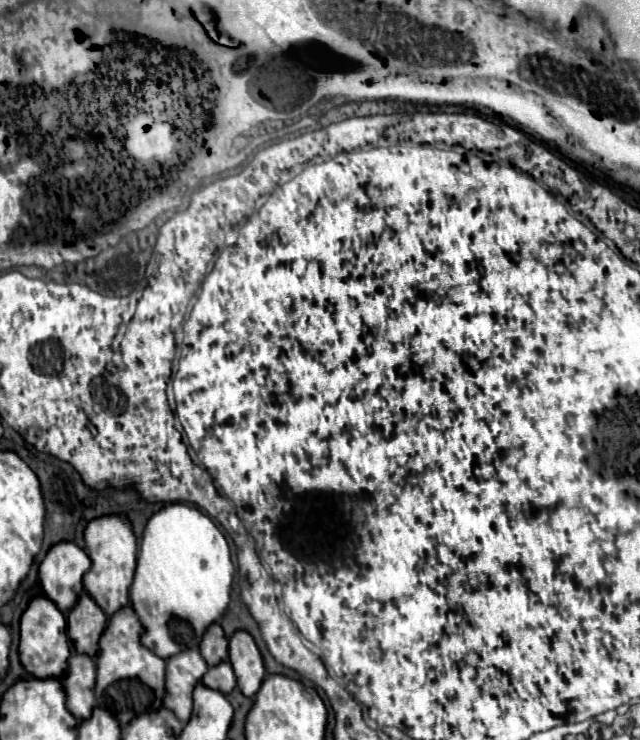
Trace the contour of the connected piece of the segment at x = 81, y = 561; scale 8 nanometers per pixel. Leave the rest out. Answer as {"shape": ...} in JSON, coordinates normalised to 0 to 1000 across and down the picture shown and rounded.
{"shape":[[[111,731],[89,734],[77,742],[61,764],[61,782],[73,807],[108,828],[130,801],[130,777],[142,769],[136,747]]]}

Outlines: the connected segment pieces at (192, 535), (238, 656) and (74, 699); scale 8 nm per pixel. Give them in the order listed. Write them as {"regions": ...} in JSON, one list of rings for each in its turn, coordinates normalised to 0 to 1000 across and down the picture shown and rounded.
{"regions":[[[[258,682],[233,701],[223,718],[205,796],[208,823],[230,850],[220,869],[252,891],[289,877],[308,877],[320,850],[358,823],[364,777],[361,745],[342,712],[308,685]]],[[[367,853],[358,864],[358,893],[370,912],[370,926],[383,942],[398,942],[414,918],[411,888],[386,853]]],[[[117,882],[108,888],[108,909],[98,918],[105,934],[105,953],[120,974],[139,972],[148,955],[148,912],[152,899],[142,888]]]]}

